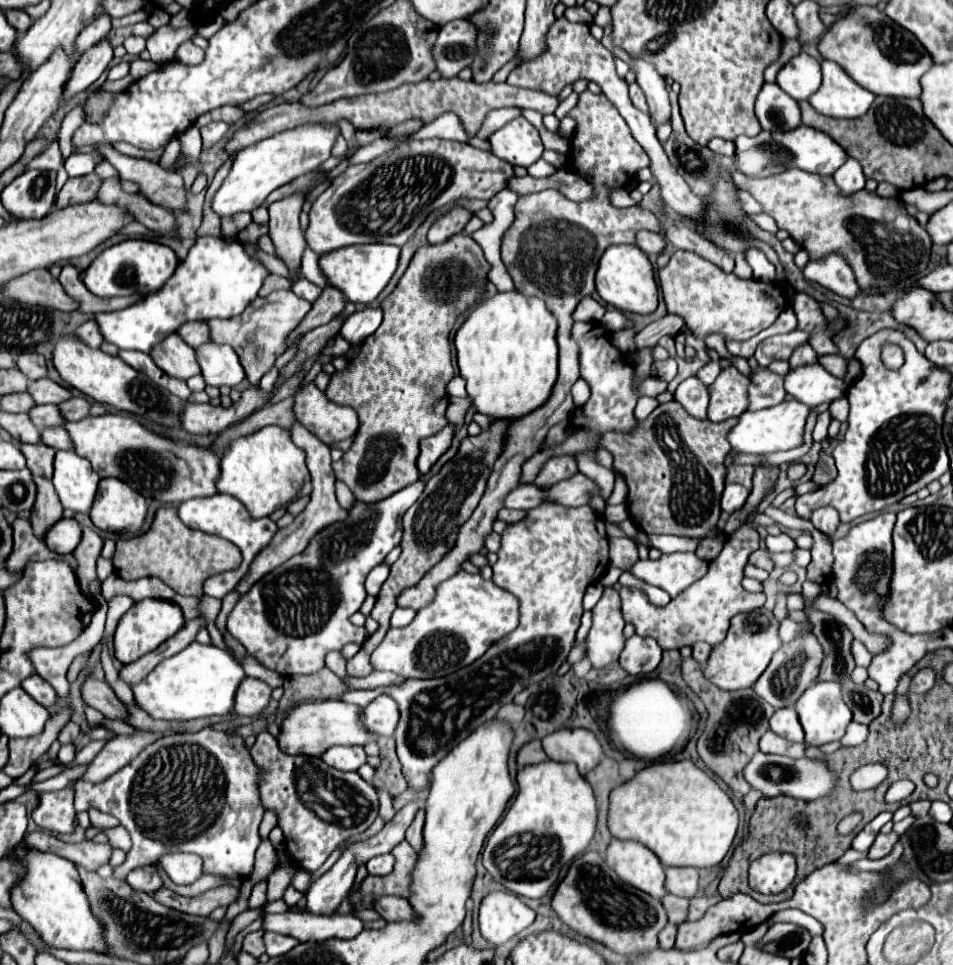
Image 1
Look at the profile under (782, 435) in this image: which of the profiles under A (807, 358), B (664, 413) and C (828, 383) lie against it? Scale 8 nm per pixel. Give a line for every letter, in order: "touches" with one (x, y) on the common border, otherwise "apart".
A: apart
B: touches (726, 433)
C: touches (802, 403)

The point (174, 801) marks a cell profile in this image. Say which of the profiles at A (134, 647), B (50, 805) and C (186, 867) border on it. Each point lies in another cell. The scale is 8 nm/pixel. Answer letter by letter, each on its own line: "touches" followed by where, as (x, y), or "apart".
A: apart
B: touches (73, 800)
C: touches (184, 852)

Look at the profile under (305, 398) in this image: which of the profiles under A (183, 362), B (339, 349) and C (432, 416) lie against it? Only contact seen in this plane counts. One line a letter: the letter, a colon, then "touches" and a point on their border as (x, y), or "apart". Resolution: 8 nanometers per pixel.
A: apart
B: apart
C: touches (346, 406)

